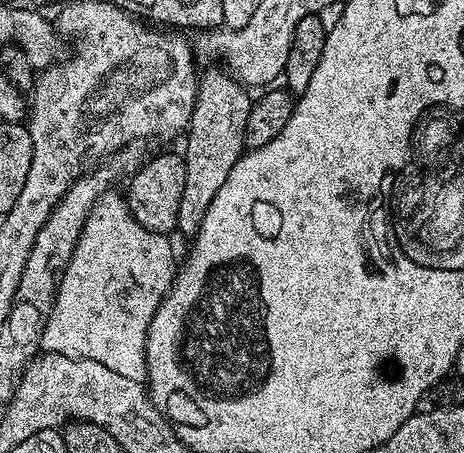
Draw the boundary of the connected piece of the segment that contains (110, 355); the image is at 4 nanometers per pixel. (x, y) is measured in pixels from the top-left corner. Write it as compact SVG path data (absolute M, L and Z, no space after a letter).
M110 190L103 193L97 200L96 206L87 214L87 222L79 234L79 242L71 254L71 262L67 262L64 272L61 273L60 280L57 281L57 297L55 298L55 306L49 315L47 326L43 330L43 338L41 339L42 349L46 352L54 352L55 354L63 354L64 356L82 356L88 360L99 362L102 366L107 366L107 370L115 370L115 374L123 374L123 378L144 381L149 371L149 367L145 361L147 330L151 326L151 318L155 314L155 310L159 310L161 299L165 297L167 290L173 285L175 275L173 248L169 245L169 240L170 237L168 235L160 232L152 232L143 226L139 226L139 222L135 222L135 218L131 214L128 199L122 193L121 196L117 193L117 190Z

